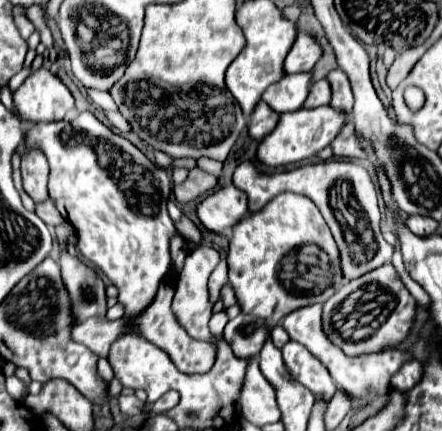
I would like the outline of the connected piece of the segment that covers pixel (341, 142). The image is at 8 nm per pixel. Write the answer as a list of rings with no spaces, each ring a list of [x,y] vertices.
[[[346,122],[330,146],[334,156],[338,158],[352,158],[352,160],[366,158],[366,152],[358,146],[358,138],[354,138],[354,122]]]

